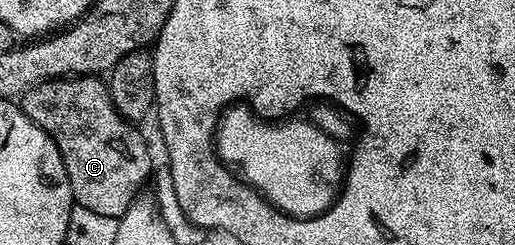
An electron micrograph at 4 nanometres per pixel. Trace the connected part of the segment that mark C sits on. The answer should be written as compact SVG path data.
M98 73L55 76L26 86L18 99L30 118L34 118L38 126L48 131L50 138L54 138L54 146L58 146L58 154L62 154L62 162L66 166L66 178L70 182L73 201L108 218L119 220L128 215L133 207L132 199L135 198L136 191L143 184L153 183L154 163L152 164L152 152L148 149L148 140L140 129L141 121L123 117L116 110L107 79Z

